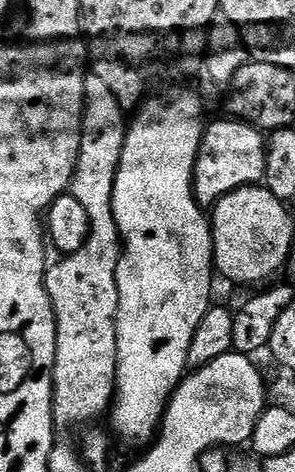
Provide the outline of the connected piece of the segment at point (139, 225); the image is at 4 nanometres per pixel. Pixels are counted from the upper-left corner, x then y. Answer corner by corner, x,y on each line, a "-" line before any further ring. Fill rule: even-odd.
194,92
149,100
137,113
138,120
129,121
112,198
123,242
116,270
118,387
112,401
113,431
141,446
157,437
170,397
187,375
188,346
200,318
212,307
210,287
216,281
212,220
194,197
194,167
204,131
202,100

